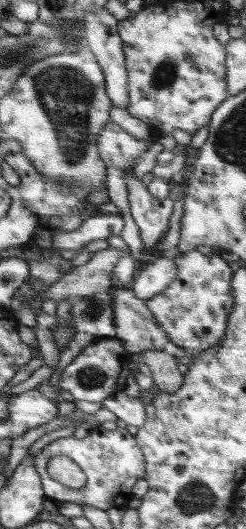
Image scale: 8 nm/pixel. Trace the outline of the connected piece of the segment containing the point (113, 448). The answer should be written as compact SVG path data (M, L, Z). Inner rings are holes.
M98 426L92 428L89 434L82 439L70 436L54 440L36 455L34 467L41 479L41 487L46 499L51 499L57 504L68 502L81 505L81 503L85 503L85 505L104 510L111 507L126 508L133 499L132 488L135 483L147 476L144 451L137 445L136 437L130 434L126 428L121 427L115 430L106 430ZM62 455L70 457L86 475L87 483L82 489L70 489L49 477L50 461L54 457Z

